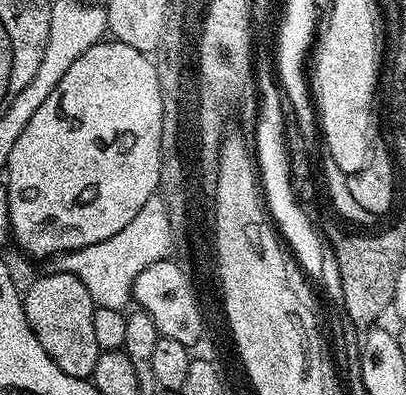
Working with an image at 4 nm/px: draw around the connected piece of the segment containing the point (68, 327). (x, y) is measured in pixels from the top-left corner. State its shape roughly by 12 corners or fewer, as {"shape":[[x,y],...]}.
{"shape":[[45,273],[23,300],[59,371],[92,378],[103,350],[75,275]]}

